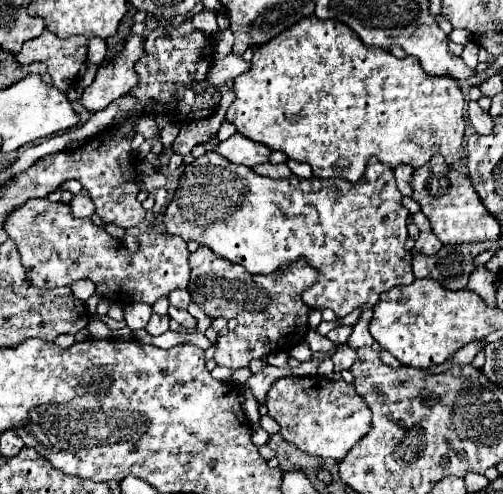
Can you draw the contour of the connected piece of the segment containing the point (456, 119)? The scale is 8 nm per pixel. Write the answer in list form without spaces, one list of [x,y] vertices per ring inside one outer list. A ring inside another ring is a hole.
[[[310,16],[306,20],[298,20],[298,24],[294,24],[294,28],[280,32],[278,36],[274,36],[274,40],[270,40],[266,44],[254,46],[252,52],[254,52],[254,58],[252,58],[250,70],[242,72],[234,80],[236,100],[228,108],[226,120],[232,122],[242,136],[246,136],[254,142],[262,142],[270,150],[280,150],[292,160],[308,162],[312,166],[314,176],[318,176],[318,178],[346,178],[350,182],[358,182],[362,178],[366,166],[368,166],[370,156],[376,156],[386,166],[410,164],[412,168],[426,164],[426,160],[430,160],[432,154],[436,154],[436,152],[440,152],[448,164],[456,164],[462,160],[462,156],[464,156],[464,144],[462,142],[464,142],[464,128],[466,128],[466,122],[464,122],[466,100],[464,100],[464,94],[458,86],[458,80],[454,80],[452,76],[426,74],[414,56],[406,56],[400,60],[400,58],[392,56],[388,50],[364,46],[360,42],[360,38],[350,28],[346,28],[346,24],[342,24],[338,20],[318,20],[316,16]]]

